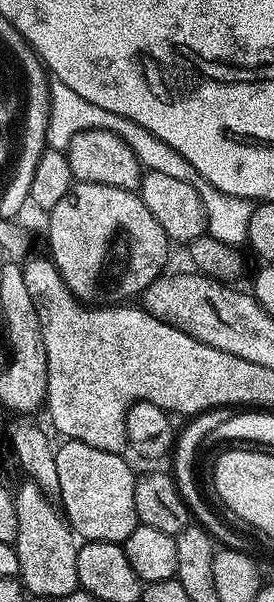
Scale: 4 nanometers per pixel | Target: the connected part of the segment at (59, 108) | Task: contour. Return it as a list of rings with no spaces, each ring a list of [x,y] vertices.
[[[56,80],[50,81],[49,119],[45,137],[47,146],[51,149],[68,151],[71,140],[75,140],[79,132],[91,132],[92,130],[102,130],[119,136],[119,140],[123,140],[123,144],[127,144],[127,148],[135,152],[139,164],[145,170],[164,172],[166,176],[171,176],[175,180],[187,180],[187,184],[191,184],[191,188],[199,192],[199,200],[203,200],[205,228],[215,240],[234,248],[244,247],[248,243],[247,224],[251,222],[251,212],[254,207],[250,199],[227,196],[227,192],[219,192],[219,188],[207,184],[207,180],[203,180],[203,176],[199,176],[199,172],[195,172],[195,168],[191,168],[191,164],[187,164],[187,160],[183,160],[183,156],[179,156],[175,148],[171,148],[169,144],[163,144],[163,140],[159,140],[157,136],[151,136],[151,132],[135,124],[135,120],[127,120],[127,116],[115,116],[115,112],[107,112],[107,108],[99,108],[99,104],[91,104],[91,100],[83,100],[83,96],[67,88],[67,84]]]

